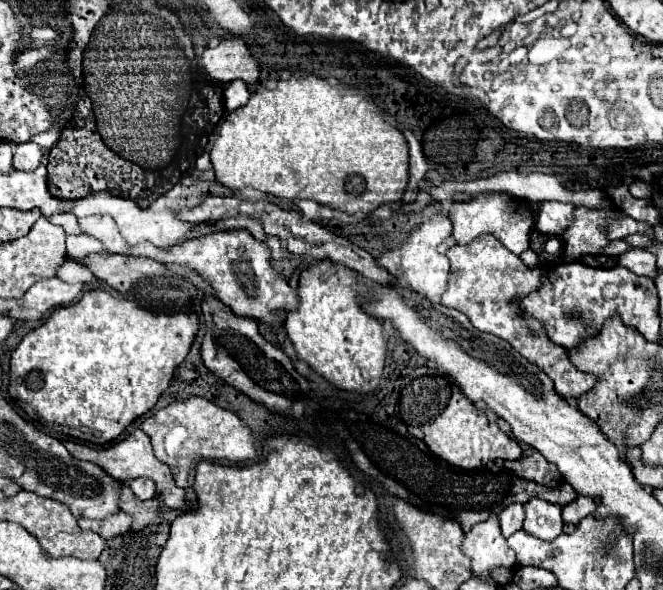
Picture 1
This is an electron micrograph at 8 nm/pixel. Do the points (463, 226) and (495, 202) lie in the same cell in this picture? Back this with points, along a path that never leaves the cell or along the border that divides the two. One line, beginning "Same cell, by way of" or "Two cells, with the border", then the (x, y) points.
Same cell, by way of (469, 232)

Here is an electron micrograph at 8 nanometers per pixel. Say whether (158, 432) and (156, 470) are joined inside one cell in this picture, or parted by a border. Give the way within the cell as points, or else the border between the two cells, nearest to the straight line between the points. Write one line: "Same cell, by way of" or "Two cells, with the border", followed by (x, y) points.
Two cells, with the border (140, 428), (150, 438), (154, 455), (162, 463), (170, 467), (176, 485), (184, 490)

